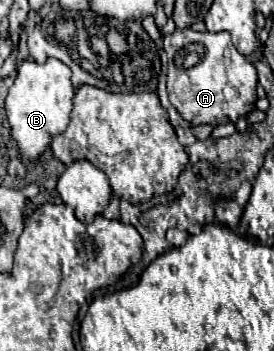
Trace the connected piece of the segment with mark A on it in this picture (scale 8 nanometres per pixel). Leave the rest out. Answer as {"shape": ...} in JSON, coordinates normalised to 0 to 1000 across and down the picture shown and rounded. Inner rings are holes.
{"shape":[[[650,83],[599,100],[591,134],[613,157],[613,265],[642,316],[701,356],[861,350],[934,293],[934,197],[861,145],[825,88],[759,94]]]}

